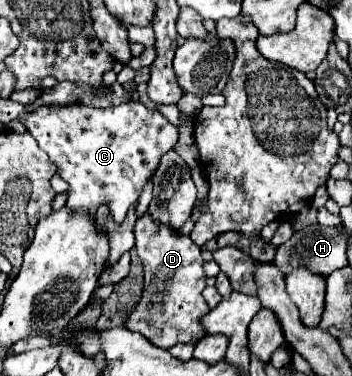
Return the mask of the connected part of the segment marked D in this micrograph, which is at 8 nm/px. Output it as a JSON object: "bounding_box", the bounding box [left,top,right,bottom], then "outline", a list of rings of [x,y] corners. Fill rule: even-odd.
{"bounding_box":[126,210,210,348],"outline":[[[148,210],[136,220],[134,226],[136,252],[144,266],[144,294],[134,310],[126,316],[126,328],[130,332],[140,332],[148,342],[158,348],[172,348],[174,344],[196,344],[206,336],[202,318],[210,312],[202,290],[206,288],[206,276],[202,270],[200,248],[176,230],[158,224]],[[172,286],[172,290],[170,290]],[[166,292],[172,292],[170,296]]]}

